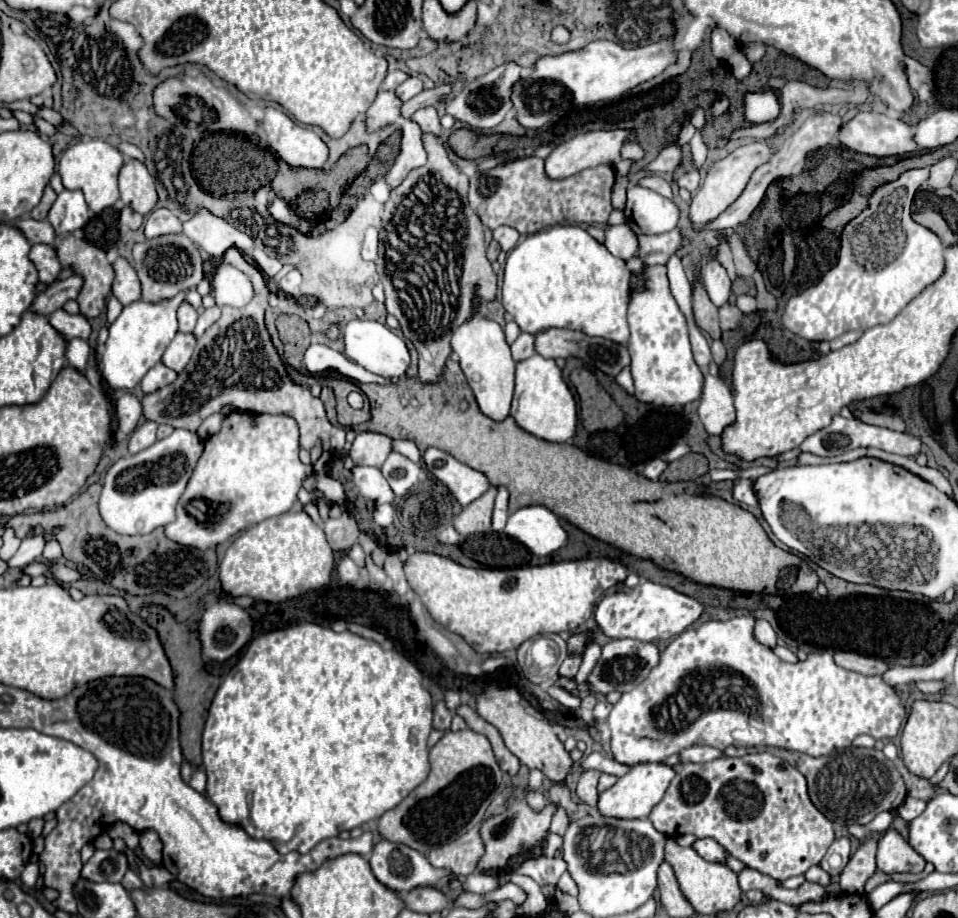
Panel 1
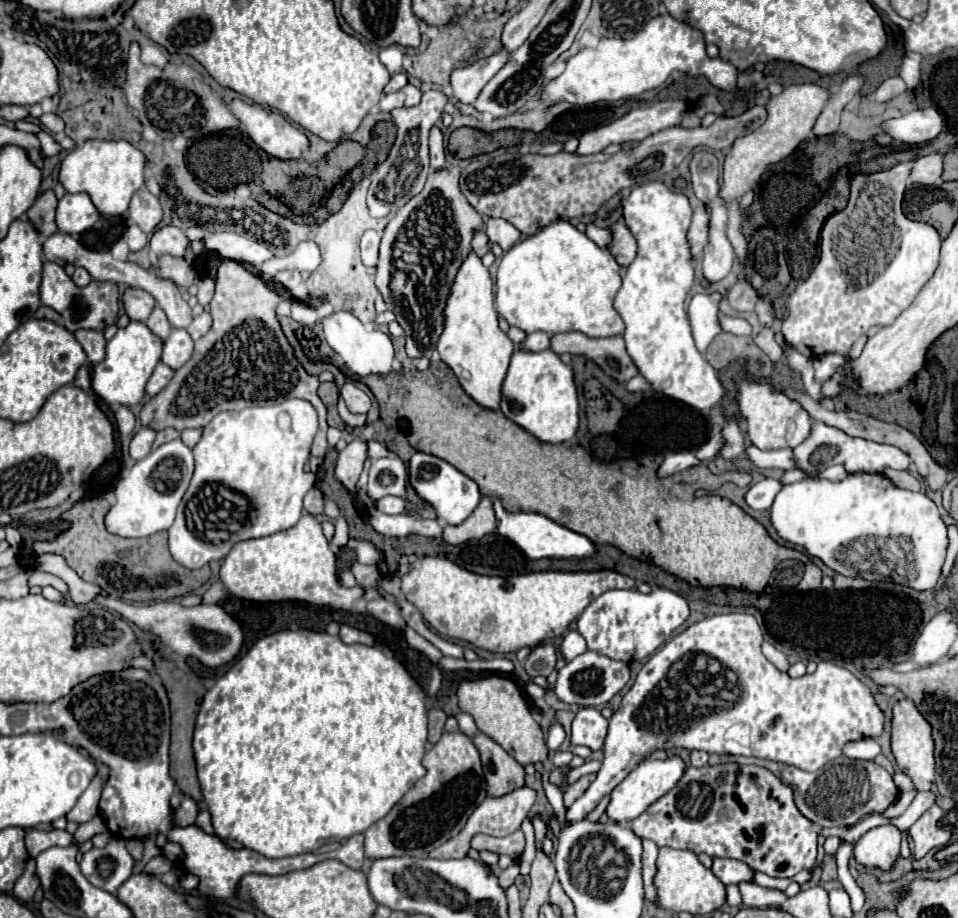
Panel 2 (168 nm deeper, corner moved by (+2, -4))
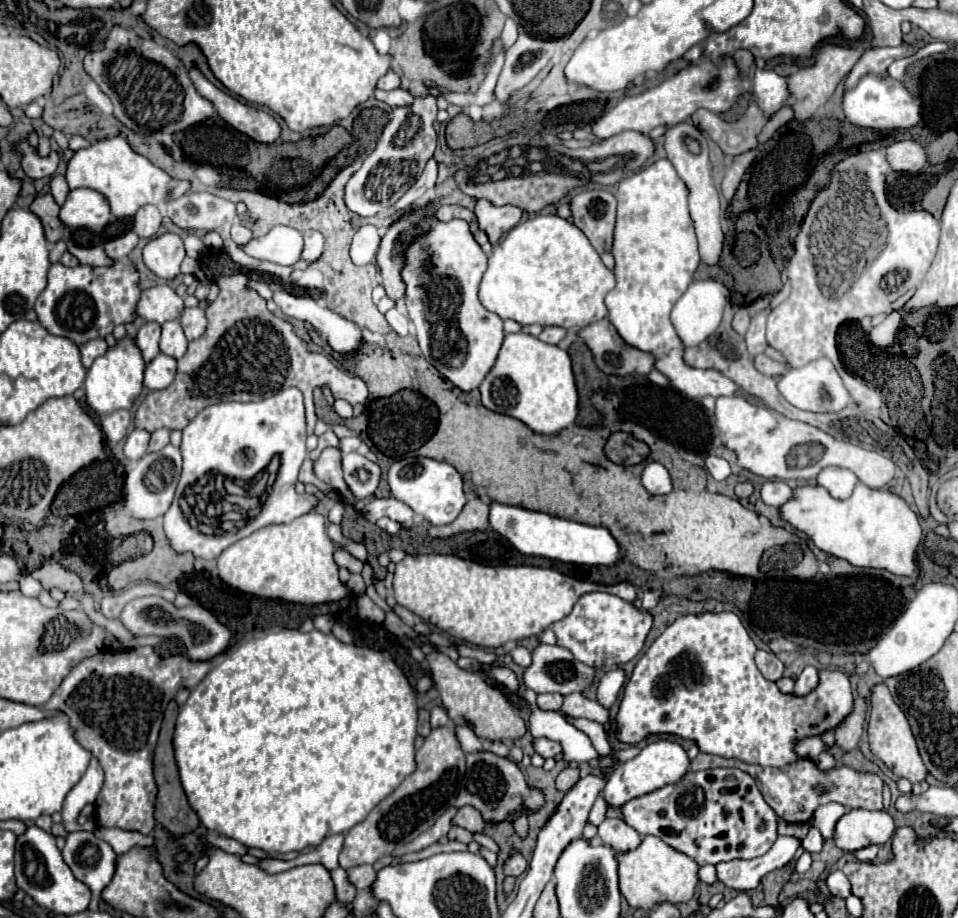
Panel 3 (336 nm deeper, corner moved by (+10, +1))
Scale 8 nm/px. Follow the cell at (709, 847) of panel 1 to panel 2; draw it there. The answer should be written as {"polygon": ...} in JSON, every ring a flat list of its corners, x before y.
{"polygon":[[713,859,713,873,725,885,731,885,731,883,737,885,741,881,751,881,753,877,753,871,745,863,735,859]]}

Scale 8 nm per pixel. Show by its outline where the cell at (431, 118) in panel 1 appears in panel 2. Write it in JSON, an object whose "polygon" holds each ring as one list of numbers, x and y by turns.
{"polygon":[[433,127,429,133,429,153,431,153,431,171,441,169,445,165,445,145,439,127]]}

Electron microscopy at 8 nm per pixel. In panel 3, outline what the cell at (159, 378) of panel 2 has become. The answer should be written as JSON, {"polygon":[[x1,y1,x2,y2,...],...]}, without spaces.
{"polygon":[[159,354,145,368,145,386,149,390,161,390,169,386,175,378,175,370,177,370,177,360,169,358,167,354]]}

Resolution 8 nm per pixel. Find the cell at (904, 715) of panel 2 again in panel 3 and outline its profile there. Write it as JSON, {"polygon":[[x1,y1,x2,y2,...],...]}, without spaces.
{"polygon":[[881,682,881,684,875,684,871,688,871,716,869,716,869,726,867,726,867,734,869,734,869,748,871,752,883,760,883,764,899,778,907,778,909,782,921,782,925,780,927,776,927,768,919,756,919,750,917,750,917,744,915,744,915,738,911,734,911,728,909,728,909,722,905,718,905,714,901,712,901,708,895,704,893,696,889,694,887,686]]}

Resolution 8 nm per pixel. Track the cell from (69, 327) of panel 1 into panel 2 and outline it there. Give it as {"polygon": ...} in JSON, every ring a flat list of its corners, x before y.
{"polygon":[[81,329,73,333,75,339,81,343,81,347,85,349,89,361,95,365,103,359,105,355,105,339,101,331,93,331,93,329]]}

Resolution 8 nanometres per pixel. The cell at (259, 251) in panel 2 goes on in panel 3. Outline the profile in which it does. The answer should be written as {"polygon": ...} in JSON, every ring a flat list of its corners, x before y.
{"polygon":[[275,226,269,234,253,238,247,246,243,246,243,250,257,260,293,266,301,260,303,234,289,226]]}

